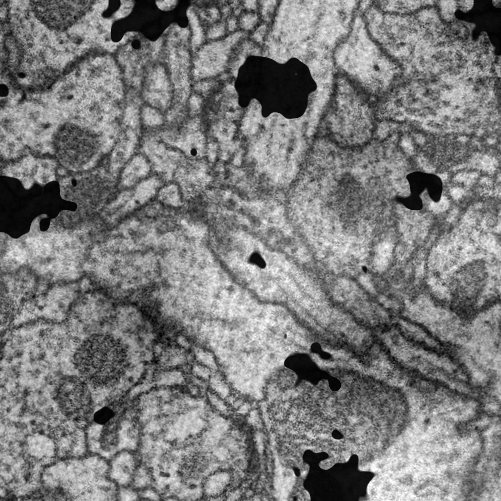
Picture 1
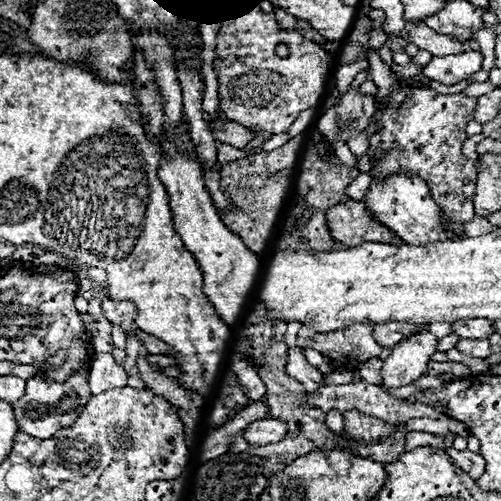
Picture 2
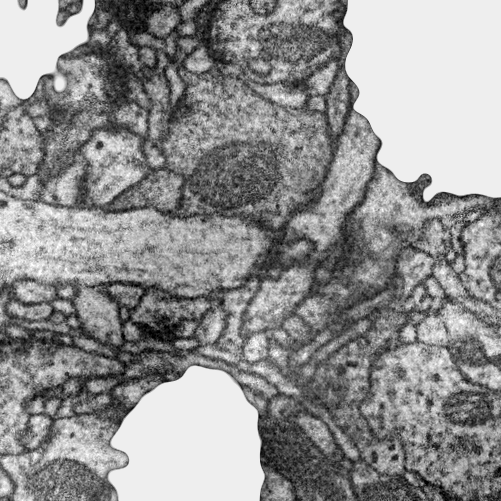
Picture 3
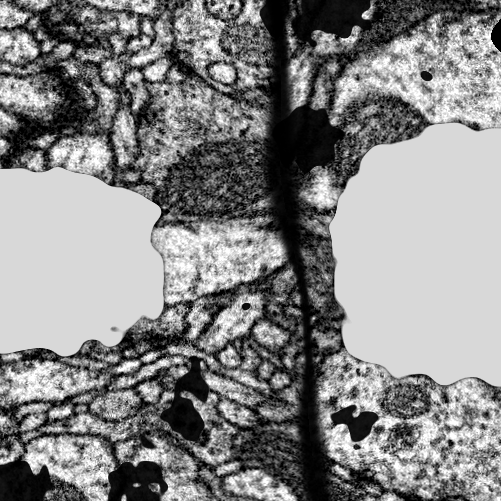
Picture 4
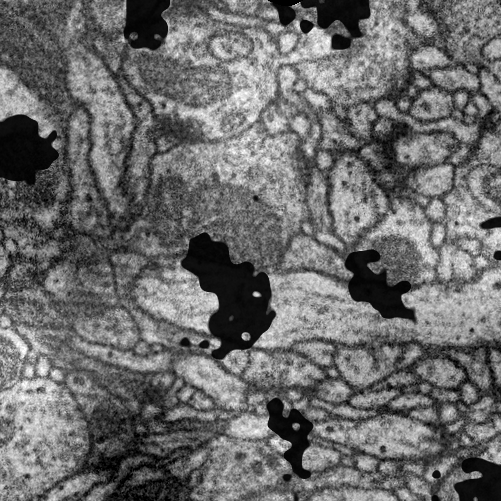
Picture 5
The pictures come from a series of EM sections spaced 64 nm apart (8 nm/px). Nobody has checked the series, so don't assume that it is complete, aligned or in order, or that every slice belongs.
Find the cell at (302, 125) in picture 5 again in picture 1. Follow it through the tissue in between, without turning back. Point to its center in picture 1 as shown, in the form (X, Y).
(460, 195)

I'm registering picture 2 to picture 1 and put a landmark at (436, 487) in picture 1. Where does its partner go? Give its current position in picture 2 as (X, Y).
(42, 79)

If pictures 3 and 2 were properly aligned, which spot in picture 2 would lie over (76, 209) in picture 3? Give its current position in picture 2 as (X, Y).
(432, 245)

